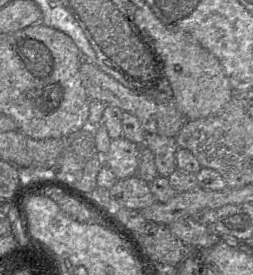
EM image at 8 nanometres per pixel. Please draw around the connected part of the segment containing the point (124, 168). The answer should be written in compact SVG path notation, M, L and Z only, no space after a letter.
M123 137L111 140L109 149L104 155L107 165L117 180L134 176L138 167L139 146Z

